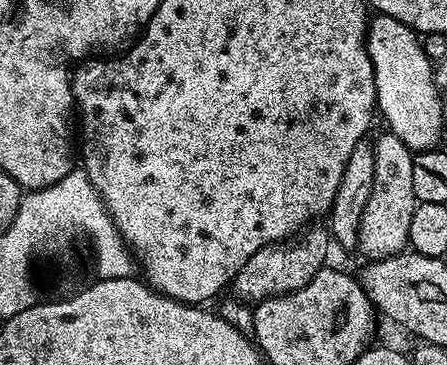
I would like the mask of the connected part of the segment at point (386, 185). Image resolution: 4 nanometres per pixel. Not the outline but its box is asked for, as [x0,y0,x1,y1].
[357,132,419,260]

